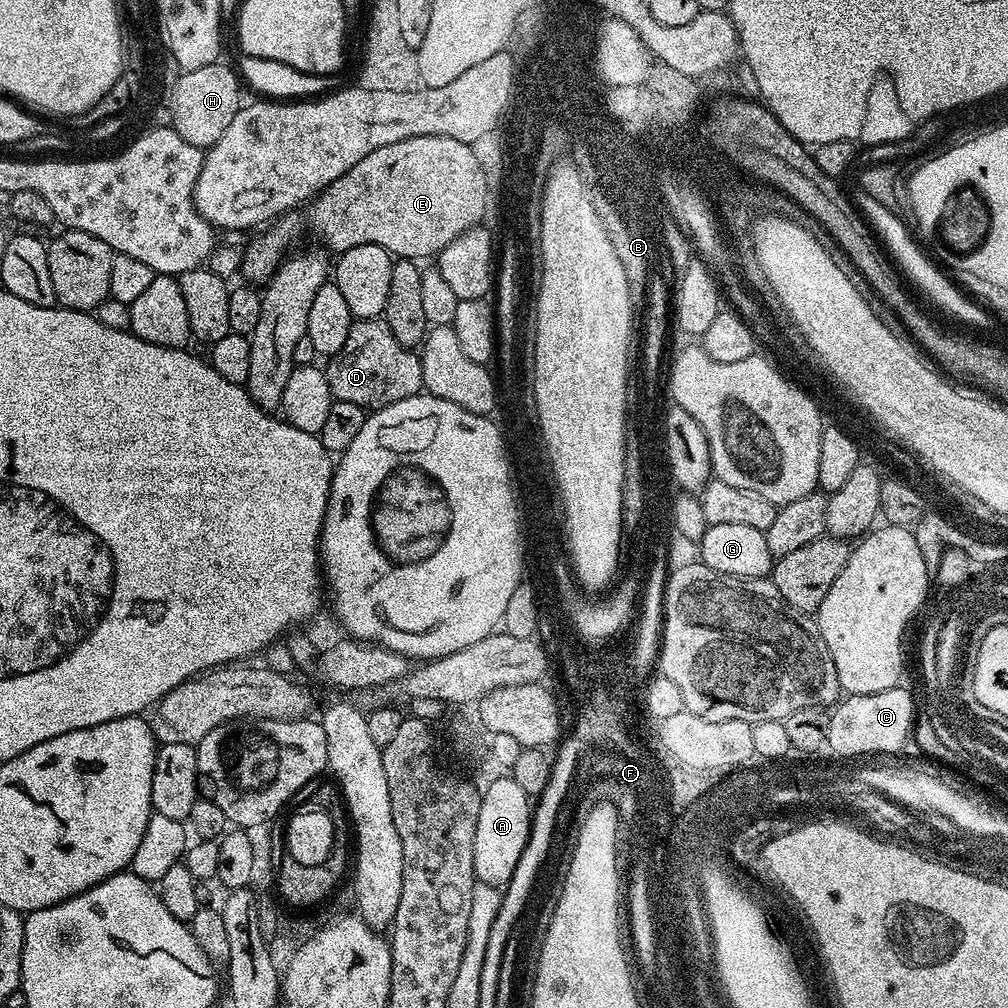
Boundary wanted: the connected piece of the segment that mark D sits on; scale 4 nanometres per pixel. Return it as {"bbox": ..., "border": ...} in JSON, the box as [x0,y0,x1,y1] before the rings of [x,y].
{"bbox":[326,318,424,410],"border":[[[383,318],[353,319],[350,334],[346,334],[346,342],[342,345],[342,350],[327,361],[326,371],[333,400],[354,402],[354,406],[362,406],[366,410],[385,408],[394,402],[402,402],[402,398],[421,395],[424,387],[419,355],[413,349],[402,346],[398,338],[394,338],[394,333],[390,331],[390,326],[386,326]]]}

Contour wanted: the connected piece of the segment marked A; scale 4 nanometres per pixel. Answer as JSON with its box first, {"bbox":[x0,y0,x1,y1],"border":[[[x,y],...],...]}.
{"bbox":[474,775,534,889],"border":[[[500,775],[504,776],[490,781],[480,797],[482,810],[478,810],[478,826],[474,830],[474,874],[479,883],[503,889],[514,874],[514,866],[518,866],[518,858],[522,858],[522,850],[526,850],[534,804],[526,790],[518,786],[515,775]]]}

